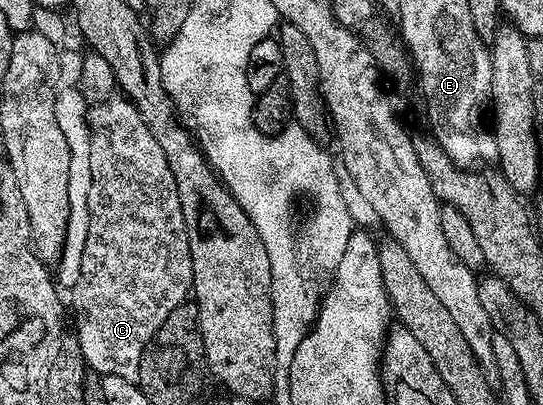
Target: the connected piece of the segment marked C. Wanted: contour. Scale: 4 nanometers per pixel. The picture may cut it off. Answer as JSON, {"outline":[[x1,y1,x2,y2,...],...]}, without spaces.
{"outline":[[94,52,84,53,79,87,87,109,91,183,89,184,89,196,85,200,87,235,83,238,83,255,79,258,79,275,76,276,75,287,71,290,71,306,75,309,73,334,79,340,83,361,96,375,112,374,135,380,139,376,141,356,147,351,155,334,165,325,165,316,169,316,169,312,173,312,173,308,177,308,182,302,188,301,189,295,192,293,193,264,189,252,185,216,181,212,181,200,177,196,177,184,173,180,173,172,169,172,169,160,165,160,165,152,161,152,161,144,157,144,153,132,149,132,145,120,141,120,141,112,137,112,134,104,123,95,123,89,117,84,117,76,113,76,113,68,109,68,109,64,105,64,105,60,101,60,101,56,97,56]]}

